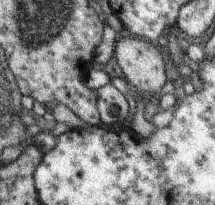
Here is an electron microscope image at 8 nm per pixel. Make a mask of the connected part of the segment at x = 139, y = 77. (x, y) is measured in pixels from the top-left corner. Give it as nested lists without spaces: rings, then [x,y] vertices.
[[[133,36],[121,38],[116,42],[114,51],[117,63],[123,71],[123,75],[125,75],[124,79],[130,84],[130,87],[137,87],[146,103],[155,102],[155,99],[147,96],[148,93],[151,93],[151,95],[159,93],[159,90],[165,85],[165,82],[168,81],[167,75],[165,74],[166,64],[159,48],[145,38]]]

